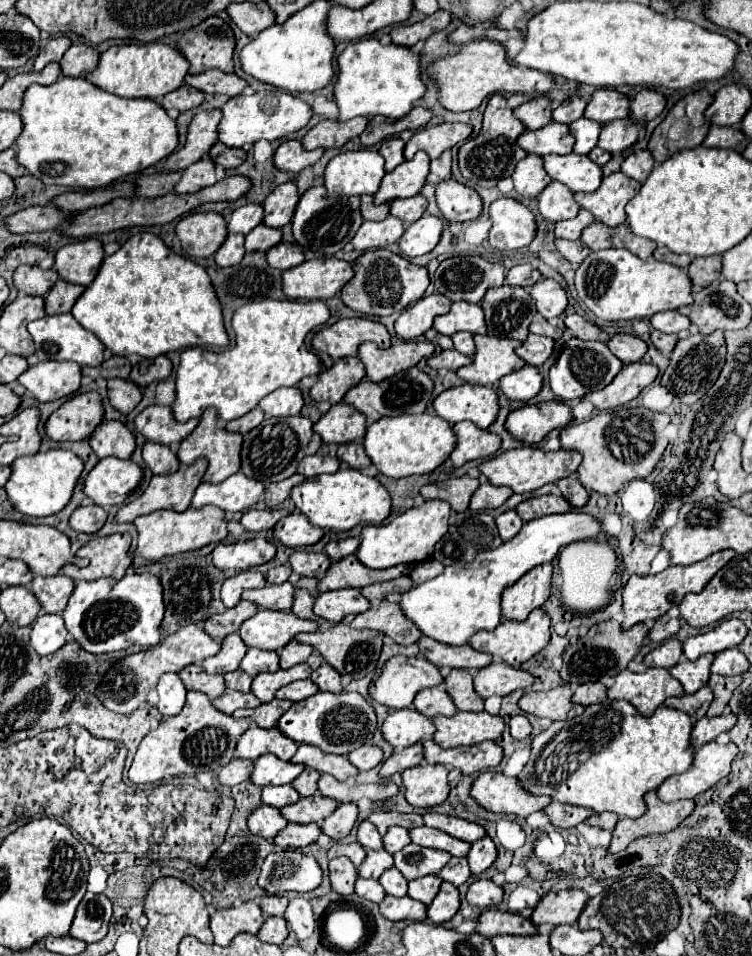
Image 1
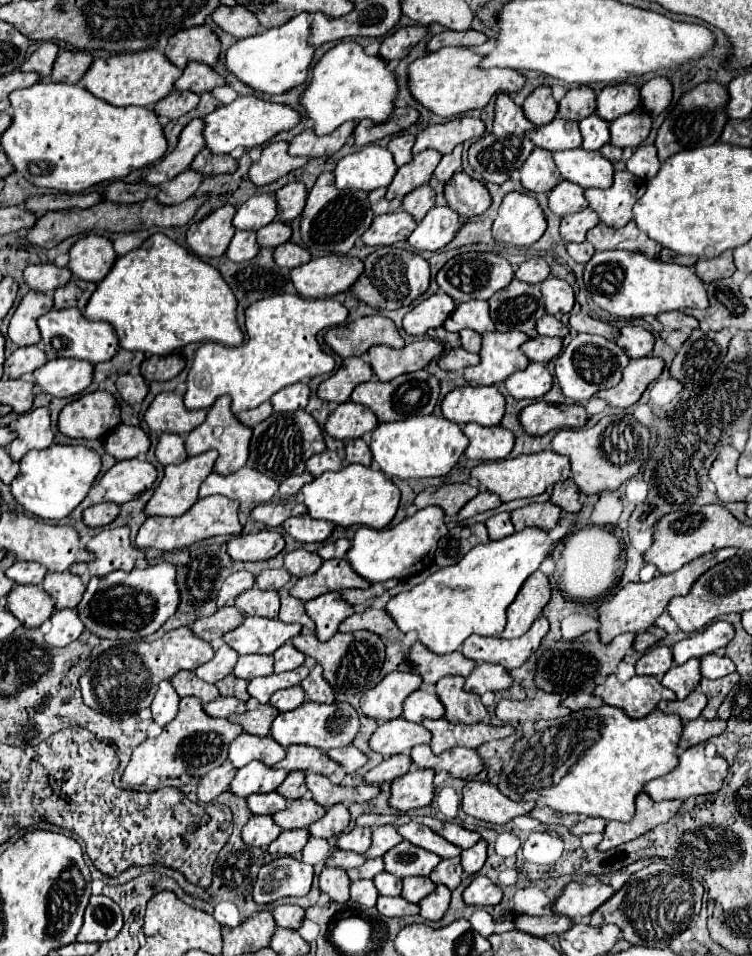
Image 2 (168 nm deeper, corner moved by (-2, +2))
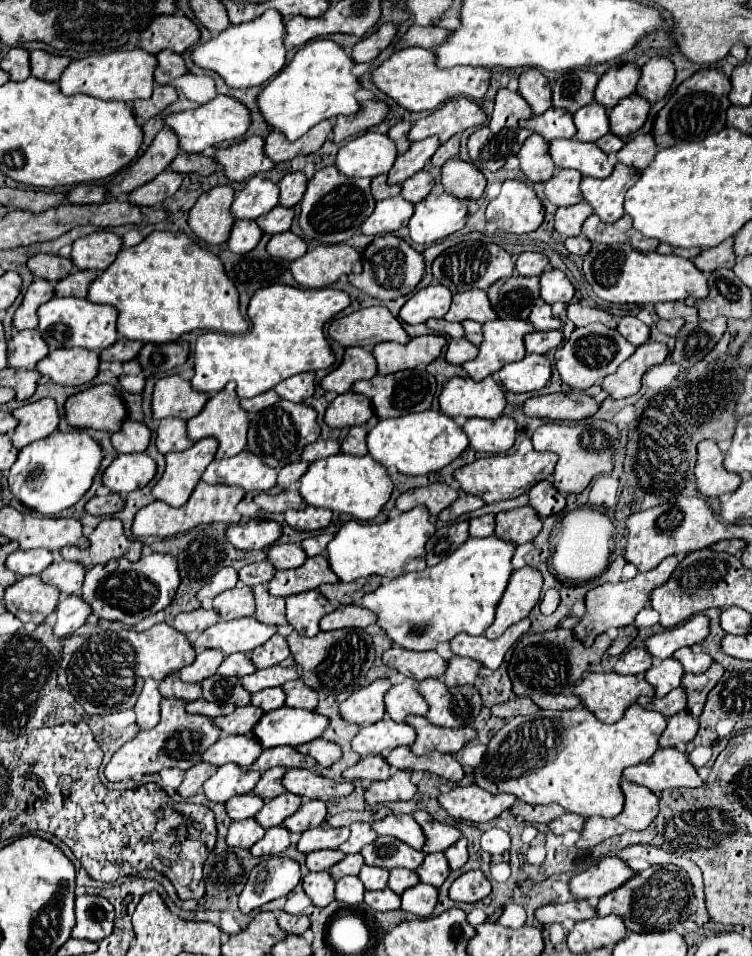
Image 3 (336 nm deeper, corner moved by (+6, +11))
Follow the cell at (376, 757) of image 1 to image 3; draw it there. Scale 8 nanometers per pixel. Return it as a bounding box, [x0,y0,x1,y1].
[297,738,343,768]

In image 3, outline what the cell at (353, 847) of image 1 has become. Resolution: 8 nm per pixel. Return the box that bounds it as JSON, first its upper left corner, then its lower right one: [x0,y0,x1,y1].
[307,850,345,872]

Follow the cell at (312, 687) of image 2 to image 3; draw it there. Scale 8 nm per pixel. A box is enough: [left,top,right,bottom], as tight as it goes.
[283,678,317,710]

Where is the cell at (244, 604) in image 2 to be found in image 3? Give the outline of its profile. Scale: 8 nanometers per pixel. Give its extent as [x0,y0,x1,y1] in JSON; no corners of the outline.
[213,586,255,620]

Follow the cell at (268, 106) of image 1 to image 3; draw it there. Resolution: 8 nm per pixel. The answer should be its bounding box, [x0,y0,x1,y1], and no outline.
[165,96,251,152]

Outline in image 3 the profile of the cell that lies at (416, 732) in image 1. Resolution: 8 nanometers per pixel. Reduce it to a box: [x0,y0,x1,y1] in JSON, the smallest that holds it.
[351,716,415,756]

